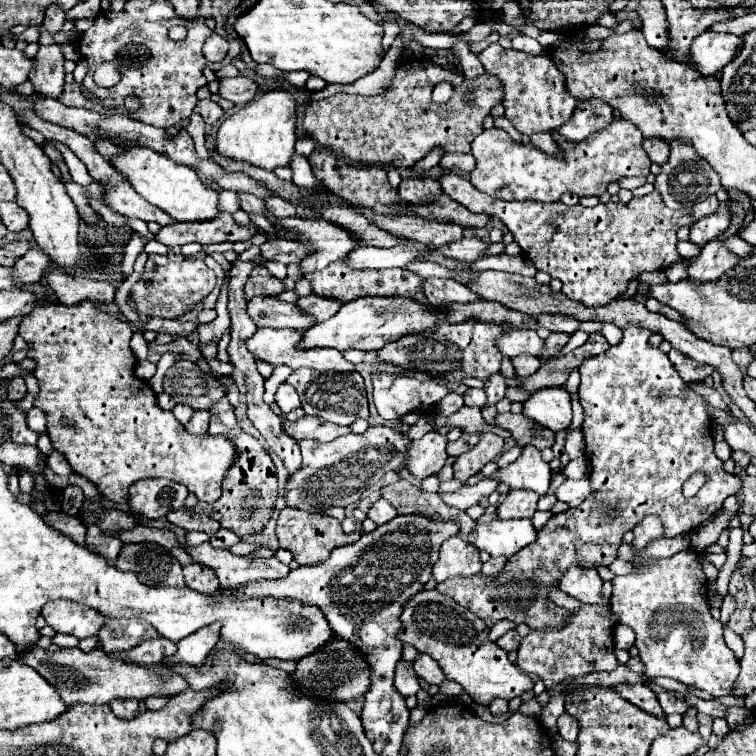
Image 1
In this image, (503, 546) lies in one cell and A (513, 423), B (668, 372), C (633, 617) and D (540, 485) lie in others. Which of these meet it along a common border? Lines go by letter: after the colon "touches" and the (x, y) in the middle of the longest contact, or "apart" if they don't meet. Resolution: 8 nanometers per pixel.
A: apart
B: touches (525, 546)
C: apart
D: apart

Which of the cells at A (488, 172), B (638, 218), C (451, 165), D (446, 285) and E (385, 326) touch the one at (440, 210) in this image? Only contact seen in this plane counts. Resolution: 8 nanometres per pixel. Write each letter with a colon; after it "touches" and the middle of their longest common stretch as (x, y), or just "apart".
A: apart
B: touches (465, 206)
C: apart
D: apart
E: apart

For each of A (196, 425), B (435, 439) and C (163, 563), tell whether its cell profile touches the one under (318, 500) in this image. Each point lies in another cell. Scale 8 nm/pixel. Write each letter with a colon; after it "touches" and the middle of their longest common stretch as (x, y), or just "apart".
A: apart
B: touches (407, 455)
C: apart

